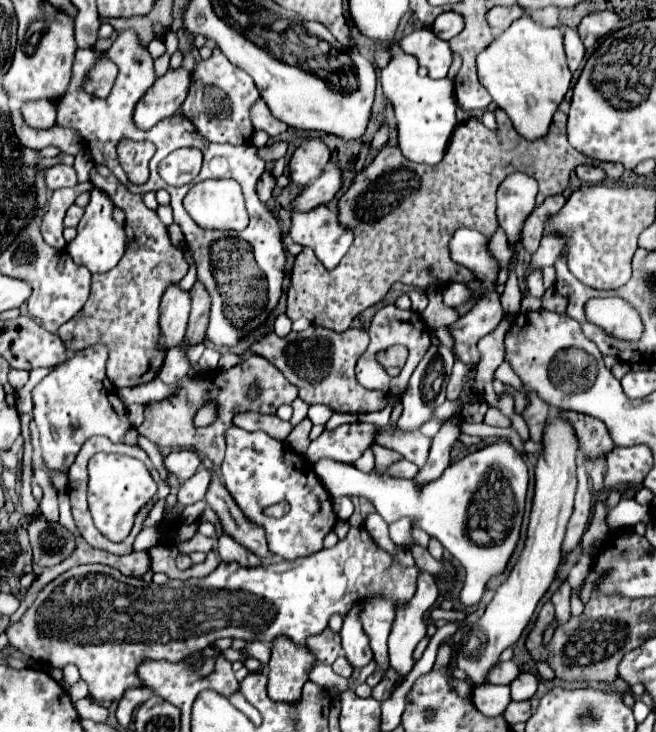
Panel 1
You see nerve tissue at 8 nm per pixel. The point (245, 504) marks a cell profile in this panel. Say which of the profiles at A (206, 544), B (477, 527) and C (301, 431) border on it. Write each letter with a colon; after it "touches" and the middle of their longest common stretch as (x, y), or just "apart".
A: apart
B: touches (321, 482)
C: touches (292, 450)

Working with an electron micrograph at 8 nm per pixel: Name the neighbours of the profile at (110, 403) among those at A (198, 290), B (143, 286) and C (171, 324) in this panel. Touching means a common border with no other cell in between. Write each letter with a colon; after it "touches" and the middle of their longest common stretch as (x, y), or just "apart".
A: apart
B: touches (106, 363)
C: apart

